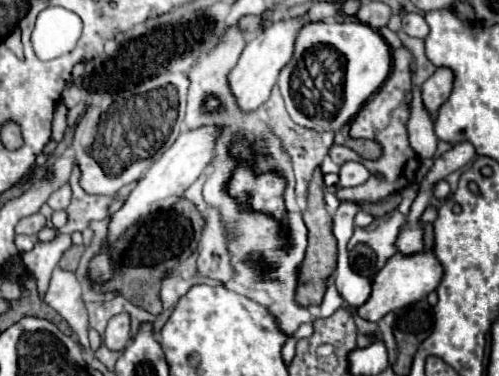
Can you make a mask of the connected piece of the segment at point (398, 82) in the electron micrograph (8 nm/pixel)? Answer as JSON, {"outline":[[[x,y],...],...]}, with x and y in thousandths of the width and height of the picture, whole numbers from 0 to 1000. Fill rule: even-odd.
{"outline":[[[814,125],[790,130],[786,136],[790,168],[786,168],[786,194],[778,199],[778,210],[770,215],[770,226],[733,269],[733,279],[717,295],[717,306],[709,311],[705,332],[701,332],[701,359],[705,364],[729,364],[729,370],[749,370],[766,386],[766,412],[749,428],[733,428],[725,423],[713,402],[689,391],[689,386],[665,386],[661,391],[661,418],[669,434],[685,439],[689,428],[717,428],[725,434],[745,465],[758,471],[741,471],[733,487],[717,492],[717,497],[701,497],[701,503],[677,503],[673,524],[681,535],[705,535],[705,540],[758,540],[766,529],[774,529],[778,519],[810,503],[814,492],[826,492],[834,449],[838,449],[838,412],[830,407],[830,396],[822,391],[818,375],[818,348],[814,348],[814,327],[822,311],[822,274],[826,274],[826,141]]]}

